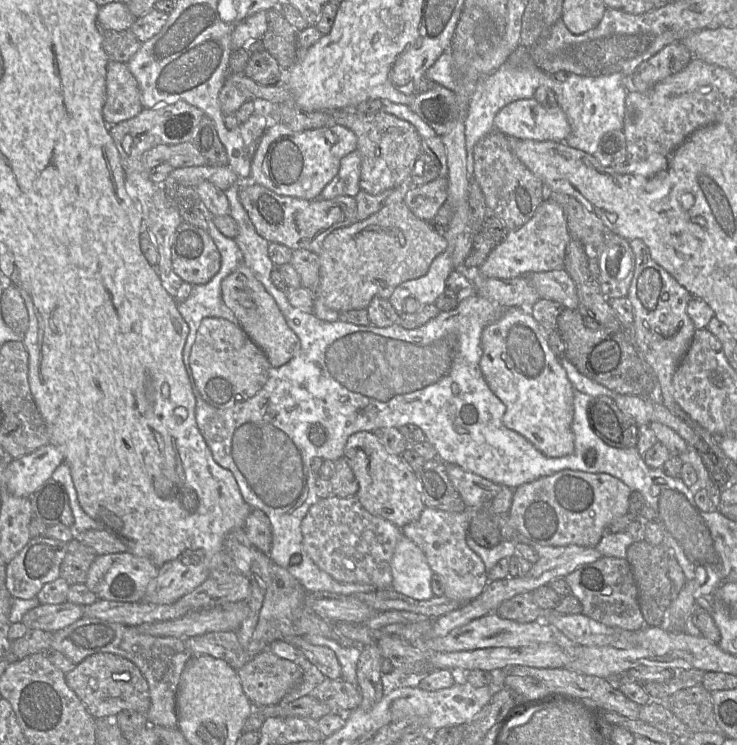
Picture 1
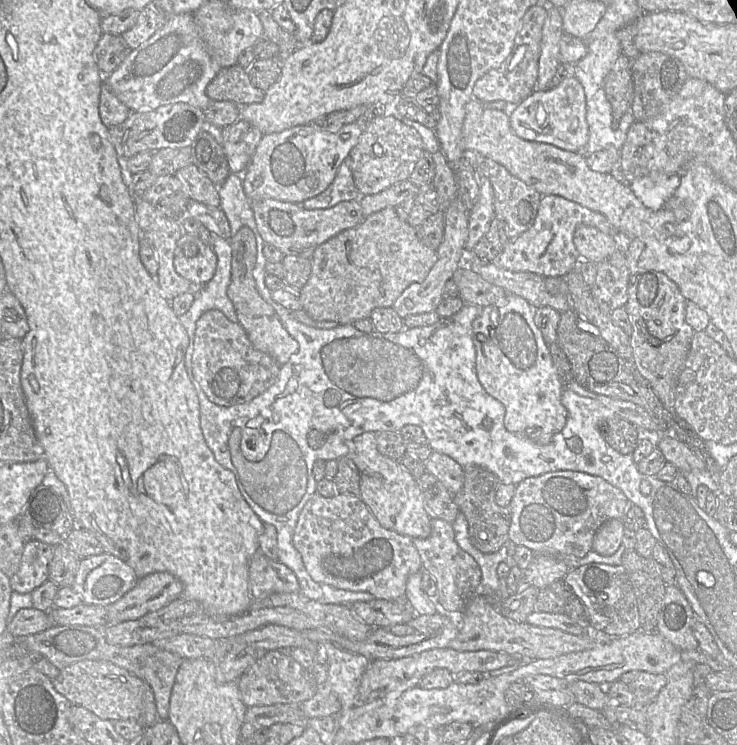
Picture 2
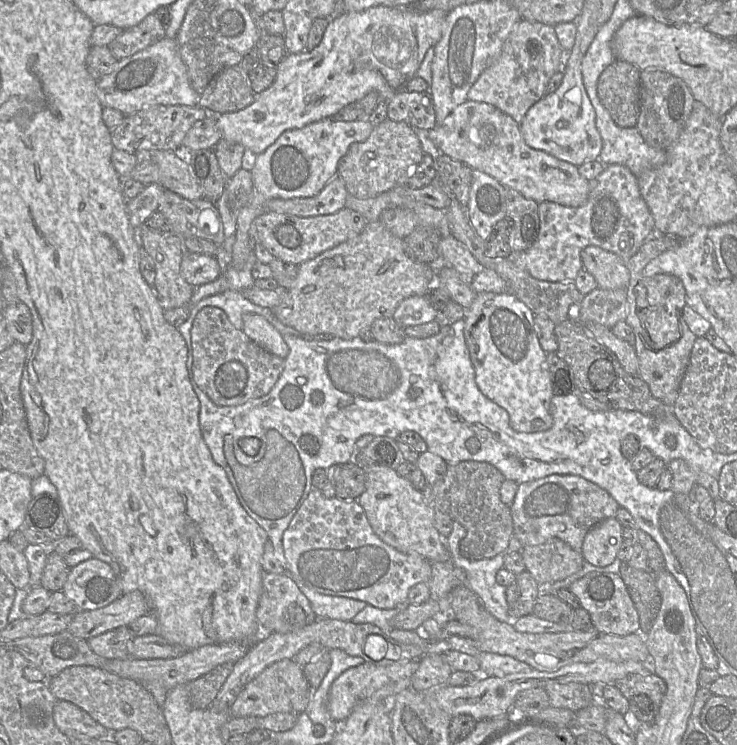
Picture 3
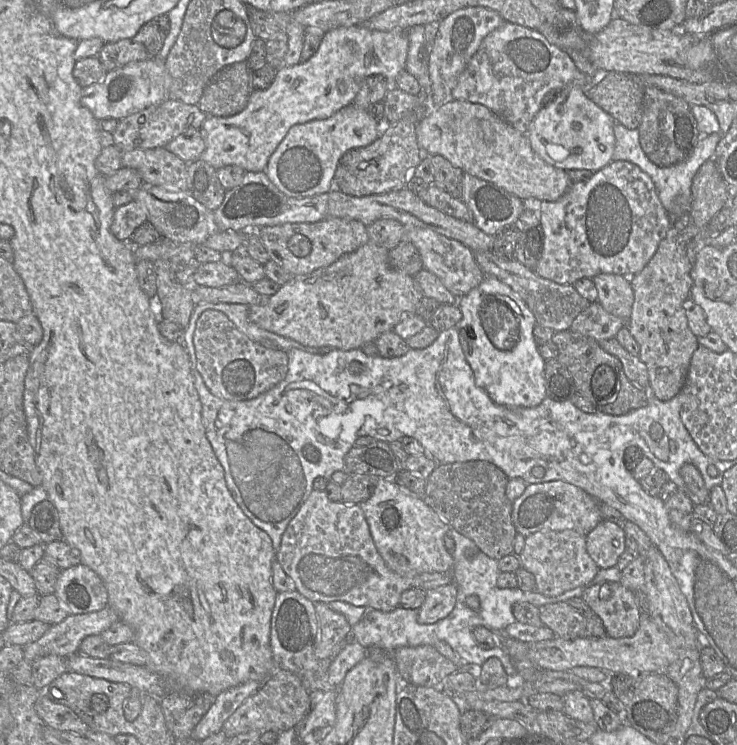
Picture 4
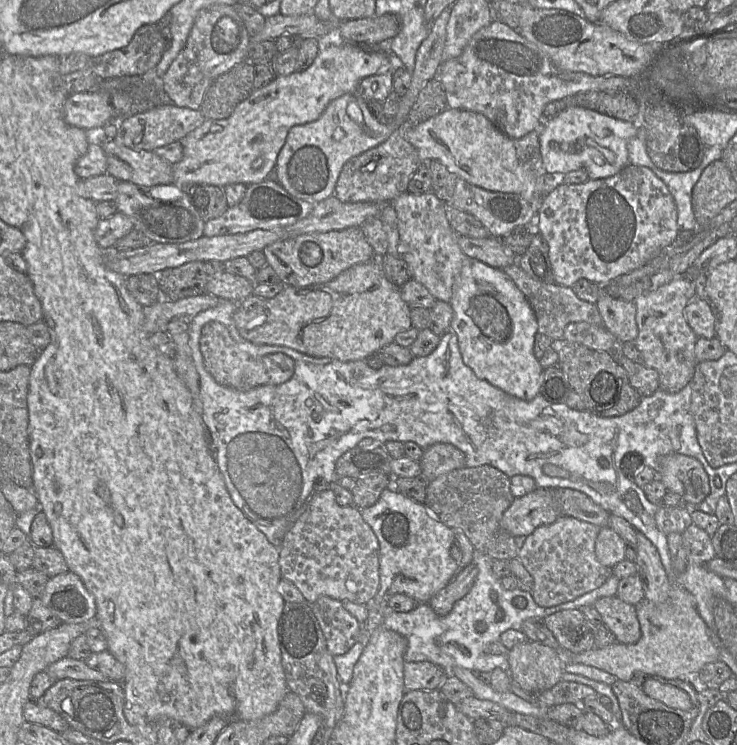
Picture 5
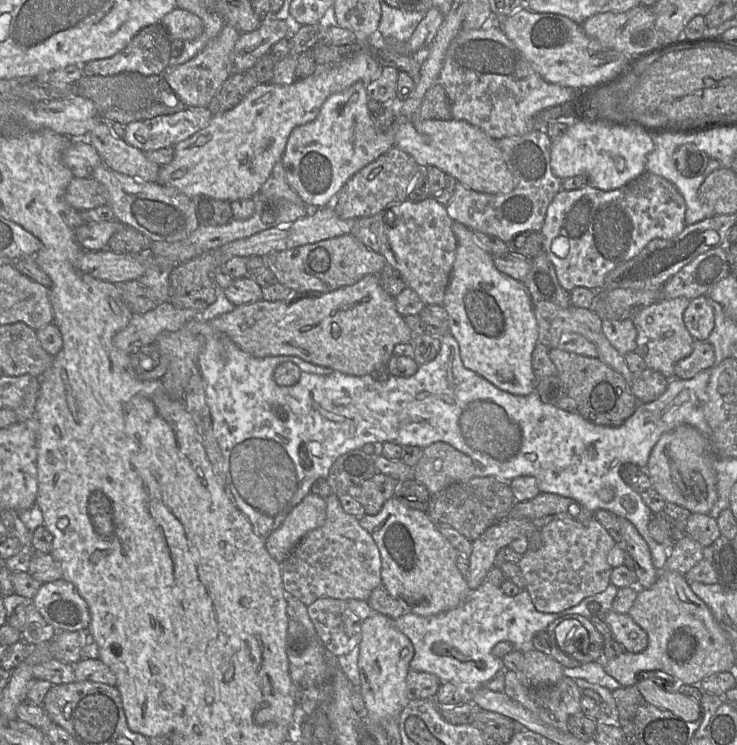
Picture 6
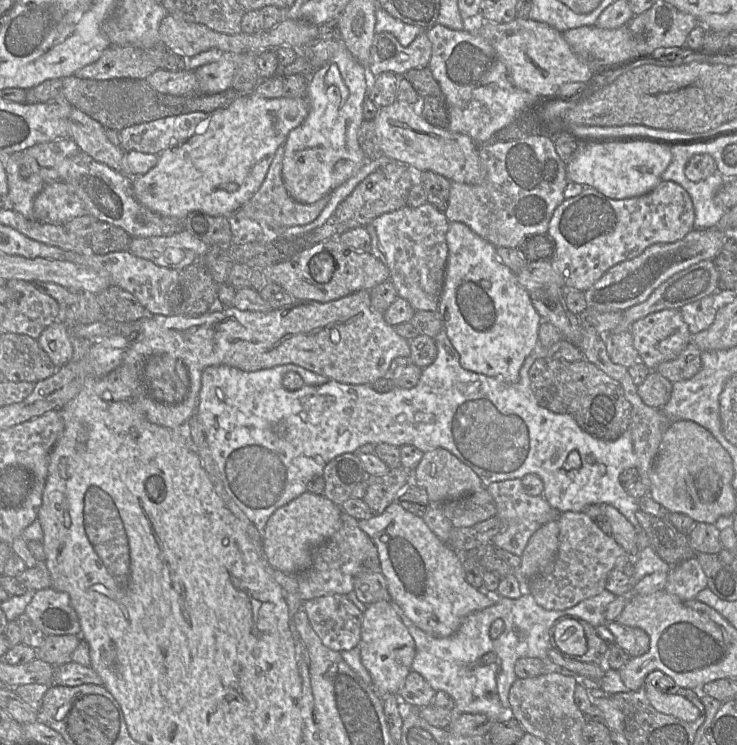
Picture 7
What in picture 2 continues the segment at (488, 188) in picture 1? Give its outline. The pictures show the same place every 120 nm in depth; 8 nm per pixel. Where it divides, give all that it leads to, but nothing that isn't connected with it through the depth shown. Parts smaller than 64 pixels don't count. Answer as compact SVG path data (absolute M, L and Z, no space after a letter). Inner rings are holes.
M490 158L481 159L481 171L493 187L495 217L506 224L509 239L517 238L533 225L542 195Z

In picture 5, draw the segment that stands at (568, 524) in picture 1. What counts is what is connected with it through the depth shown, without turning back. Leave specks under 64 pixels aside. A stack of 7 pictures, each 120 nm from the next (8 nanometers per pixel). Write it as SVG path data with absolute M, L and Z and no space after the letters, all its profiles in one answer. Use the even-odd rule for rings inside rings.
M536 487L513 500L504 512L500 525L514 537L527 537L537 527L551 524L559 517L551 498L551 489Z

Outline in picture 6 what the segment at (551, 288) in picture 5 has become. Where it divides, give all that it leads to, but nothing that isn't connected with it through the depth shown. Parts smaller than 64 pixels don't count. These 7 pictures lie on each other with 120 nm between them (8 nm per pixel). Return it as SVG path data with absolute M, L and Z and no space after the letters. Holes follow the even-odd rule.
M538 302L534 304L534 313L538 323L538 342L548 349L558 347L560 337L563 333L577 333L592 342L597 349L598 358L613 370L620 373L625 381L631 386L633 373L630 371L626 360L609 342L602 328L602 319L593 311L571 305L567 309L561 309L550 302Z

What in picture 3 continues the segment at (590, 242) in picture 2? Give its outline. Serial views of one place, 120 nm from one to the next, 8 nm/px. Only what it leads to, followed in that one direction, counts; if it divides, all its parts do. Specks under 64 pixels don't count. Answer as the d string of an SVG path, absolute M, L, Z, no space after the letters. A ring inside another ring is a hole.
M587 246L581 252L583 269L597 281L599 288L614 290L629 286L630 274L626 262L615 253L598 246Z

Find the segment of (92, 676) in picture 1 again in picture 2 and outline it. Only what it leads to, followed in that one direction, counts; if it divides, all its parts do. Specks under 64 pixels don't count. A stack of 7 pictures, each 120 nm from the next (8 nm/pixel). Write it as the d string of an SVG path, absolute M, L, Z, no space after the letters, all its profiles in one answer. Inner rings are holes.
M82 660L62 669L59 675L52 679L52 683L56 691L72 705L84 707L103 720L116 722L133 719L143 728L159 721L154 694L149 685L113 663Z

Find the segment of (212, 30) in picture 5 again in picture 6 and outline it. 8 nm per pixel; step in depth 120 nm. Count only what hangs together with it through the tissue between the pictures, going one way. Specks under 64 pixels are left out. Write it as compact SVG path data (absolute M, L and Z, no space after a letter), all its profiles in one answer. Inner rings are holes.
M225 24L213 40L191 60L165 72L165 79L170 88L189 107L209 107L213 97L224 81L230 76L230 54L234 48L240 32Z

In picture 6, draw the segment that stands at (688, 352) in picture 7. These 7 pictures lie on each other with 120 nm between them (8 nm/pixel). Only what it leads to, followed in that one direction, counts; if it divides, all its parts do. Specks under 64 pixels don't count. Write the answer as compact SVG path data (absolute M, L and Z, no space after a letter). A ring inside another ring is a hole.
M695 340L691 354L676 363L674 378L691 379L698 373L711 369L714 363L713 346L708 341Z

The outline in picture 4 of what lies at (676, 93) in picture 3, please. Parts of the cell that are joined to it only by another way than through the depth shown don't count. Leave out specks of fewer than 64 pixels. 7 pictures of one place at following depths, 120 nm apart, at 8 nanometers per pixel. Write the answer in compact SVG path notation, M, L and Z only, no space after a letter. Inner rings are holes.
M644 87L643 115L638 127L639 141L648 159L660 167L686 160L700 141L700 134L691 105L685 100L654 87Z

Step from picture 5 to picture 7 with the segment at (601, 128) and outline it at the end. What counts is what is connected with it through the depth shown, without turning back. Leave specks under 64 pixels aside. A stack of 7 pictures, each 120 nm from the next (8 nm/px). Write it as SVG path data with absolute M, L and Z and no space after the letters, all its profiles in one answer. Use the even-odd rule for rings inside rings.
M578 142L576 156L566 163L568 182L595 188L604 196L622 200L644 195L661 181L661 175L671 163L669 147L653 143L589 143Z

